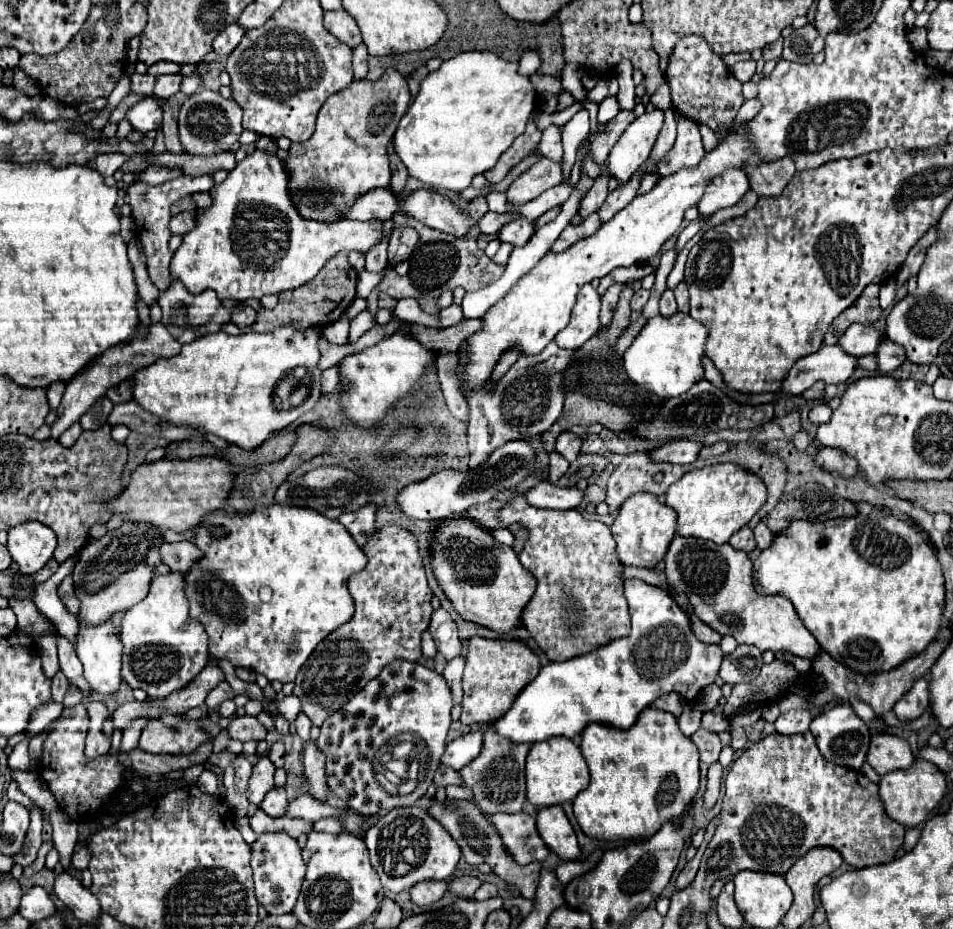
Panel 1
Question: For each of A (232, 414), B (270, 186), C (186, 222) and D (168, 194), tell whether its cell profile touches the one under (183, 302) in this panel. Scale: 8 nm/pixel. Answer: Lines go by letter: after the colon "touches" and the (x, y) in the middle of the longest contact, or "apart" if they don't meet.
A: touches (202, 334)
B: touches (200, 292)
C: apart
D: touches (167, 287)

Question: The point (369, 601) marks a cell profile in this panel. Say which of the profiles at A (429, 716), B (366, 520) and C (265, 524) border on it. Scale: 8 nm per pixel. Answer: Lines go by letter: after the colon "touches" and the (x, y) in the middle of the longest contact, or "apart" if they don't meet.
A: touches (366, 685)
B: touches (370, 536)
C: touches (344, 622)

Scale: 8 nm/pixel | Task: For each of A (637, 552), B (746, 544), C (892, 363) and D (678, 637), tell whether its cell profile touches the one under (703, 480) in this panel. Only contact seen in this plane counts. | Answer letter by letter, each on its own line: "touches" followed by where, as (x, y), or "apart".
A: touches (674, 513)
B: touches (735, 532)
C: apart
D: apart

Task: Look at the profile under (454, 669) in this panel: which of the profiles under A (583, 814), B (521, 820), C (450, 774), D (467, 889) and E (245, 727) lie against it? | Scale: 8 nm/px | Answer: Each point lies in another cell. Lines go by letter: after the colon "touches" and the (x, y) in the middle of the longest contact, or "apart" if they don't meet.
A: apart
B: apart
C: apart
D: apart
E: apart

